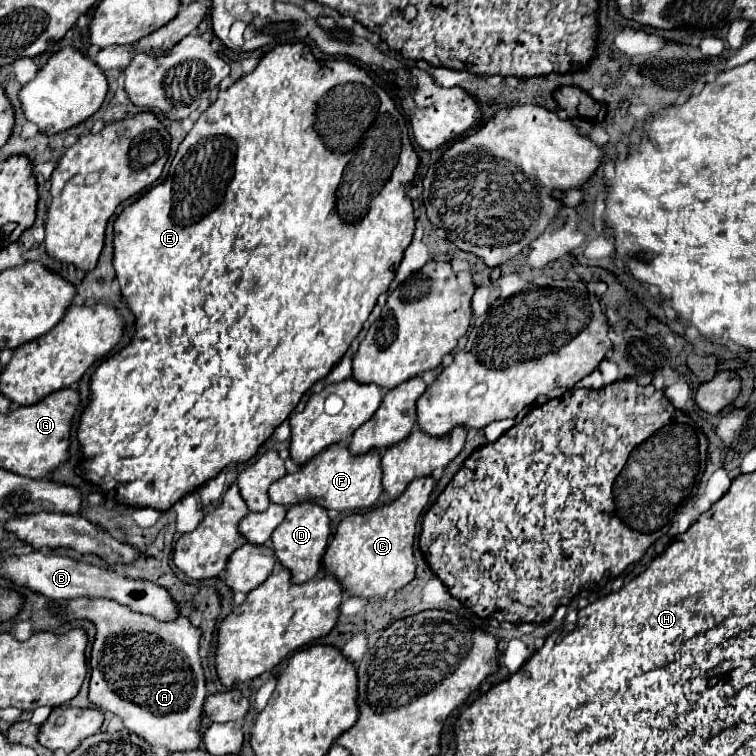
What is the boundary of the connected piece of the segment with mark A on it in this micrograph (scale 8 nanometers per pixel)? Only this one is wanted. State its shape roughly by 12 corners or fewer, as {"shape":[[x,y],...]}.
{"shape":[[101,598],[89,700],[169,752],[201,746],[199,628]]}

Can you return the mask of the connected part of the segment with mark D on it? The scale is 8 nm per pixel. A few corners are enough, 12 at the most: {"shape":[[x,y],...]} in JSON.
{"shape":[[313,502],[287,508],[271,536],[293,582],[321,570],[331,520]]}

